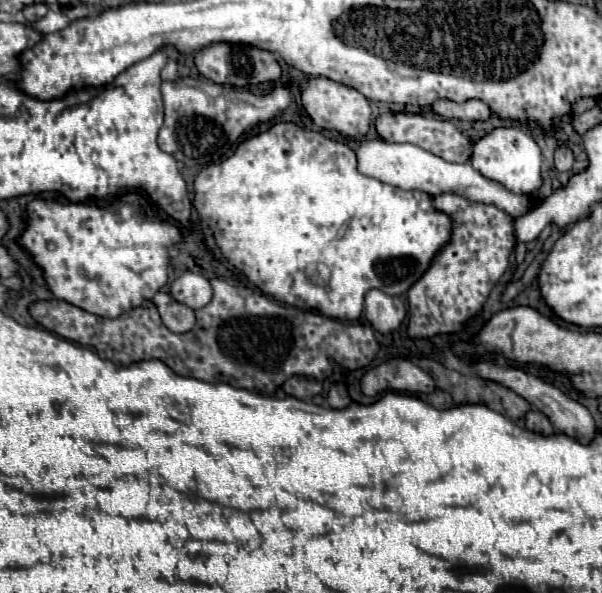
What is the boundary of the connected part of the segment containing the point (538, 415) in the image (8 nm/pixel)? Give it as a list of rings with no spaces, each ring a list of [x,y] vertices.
[[[529,410],[525,414],[525,426],[527,426],[527,430],[537,432],[537,434],[545,434],[545,436],[553,434],[553,426],[551,426],[549,418],[543,412],[537,412],[537,410]]]

